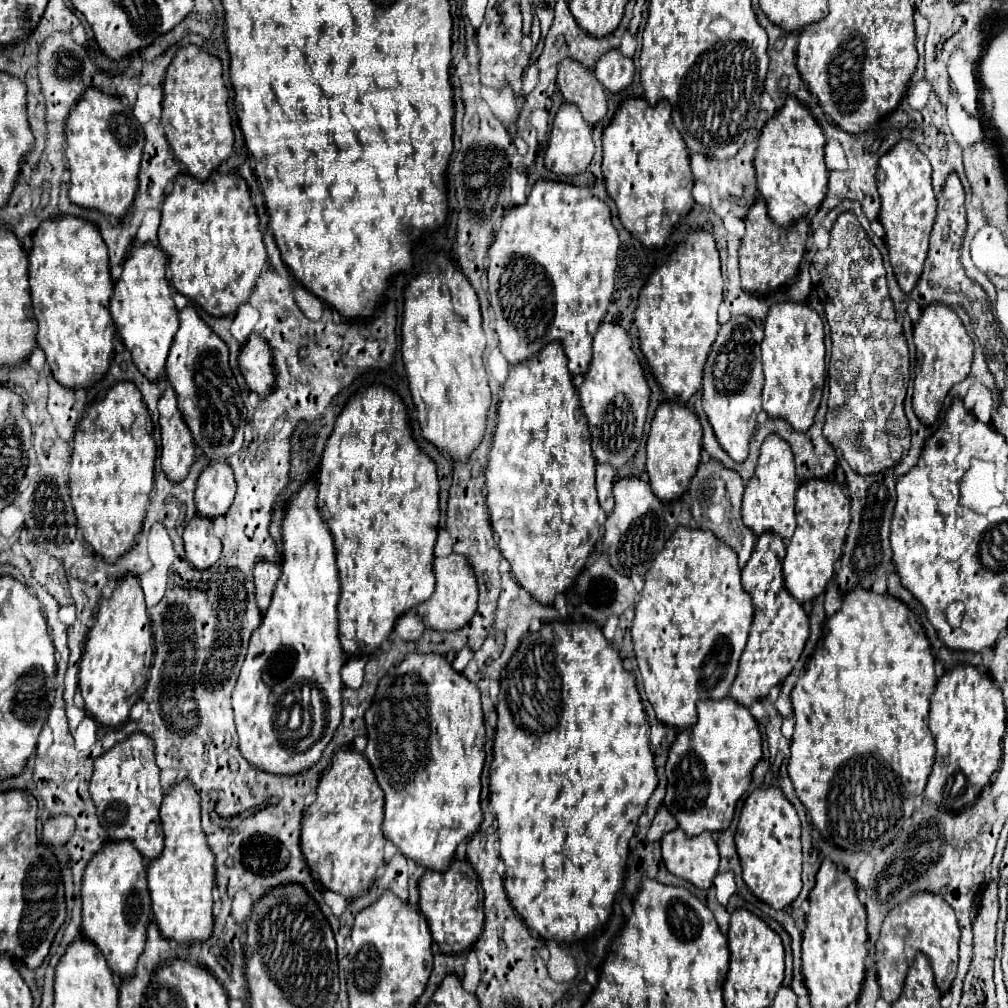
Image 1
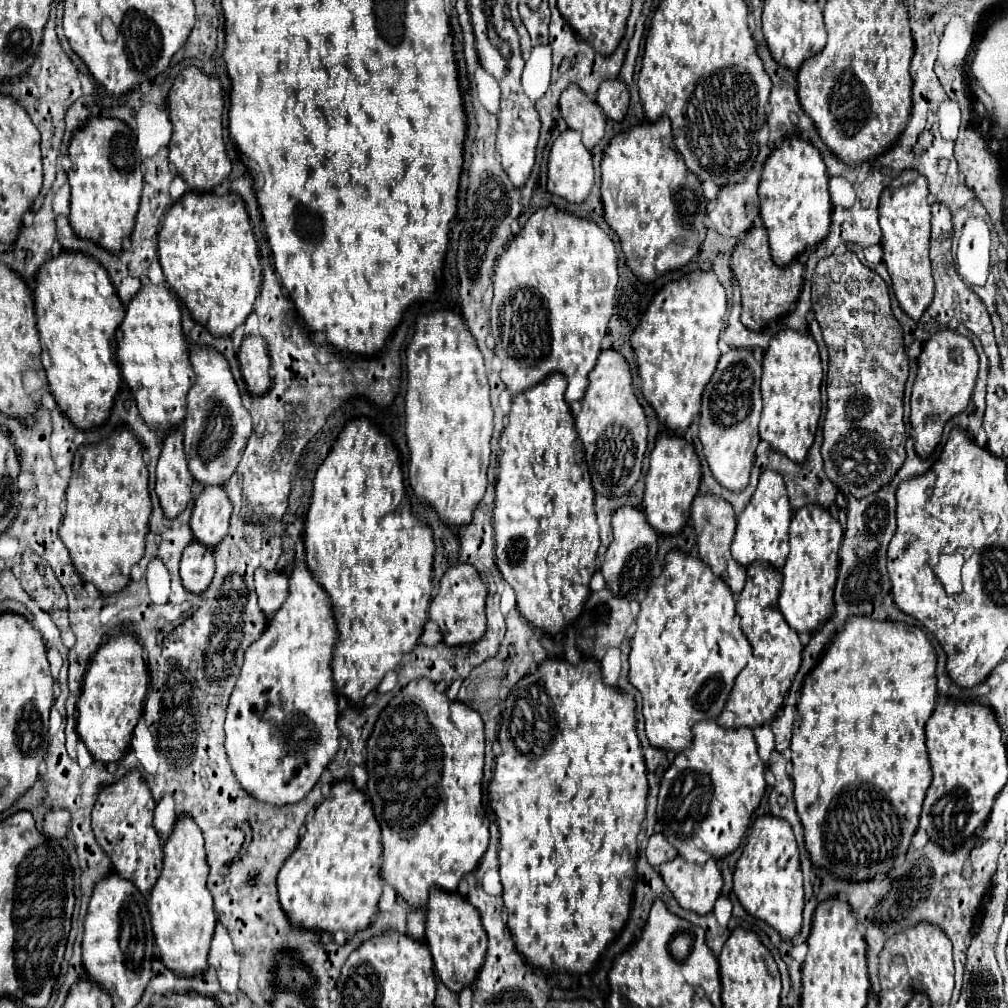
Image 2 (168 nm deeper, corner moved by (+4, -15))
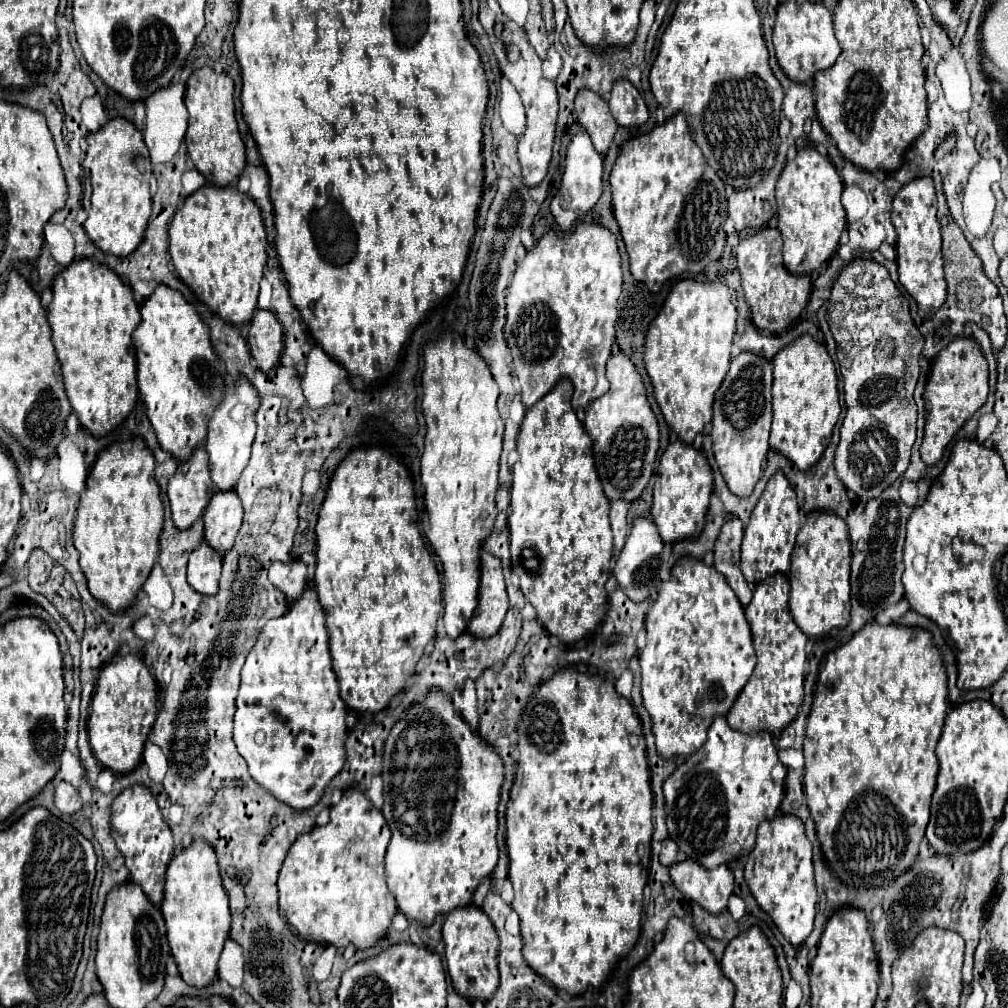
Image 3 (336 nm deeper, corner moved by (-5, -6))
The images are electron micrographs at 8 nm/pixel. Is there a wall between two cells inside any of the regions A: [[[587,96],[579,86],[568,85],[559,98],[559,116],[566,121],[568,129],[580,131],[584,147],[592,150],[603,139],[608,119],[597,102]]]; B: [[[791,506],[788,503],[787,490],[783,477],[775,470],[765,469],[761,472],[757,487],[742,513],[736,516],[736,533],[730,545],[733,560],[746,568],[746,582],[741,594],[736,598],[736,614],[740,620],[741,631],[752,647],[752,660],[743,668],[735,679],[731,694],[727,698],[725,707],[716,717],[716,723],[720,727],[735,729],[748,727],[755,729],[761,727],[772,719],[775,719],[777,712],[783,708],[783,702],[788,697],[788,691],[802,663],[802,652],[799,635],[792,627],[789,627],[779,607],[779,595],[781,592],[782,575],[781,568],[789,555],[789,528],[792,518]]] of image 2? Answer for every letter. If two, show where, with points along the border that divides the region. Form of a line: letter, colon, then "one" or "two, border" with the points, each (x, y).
A: one
B: two, border (746, 568), (755, 561), (762, 564), (770, 564), (779, 570)

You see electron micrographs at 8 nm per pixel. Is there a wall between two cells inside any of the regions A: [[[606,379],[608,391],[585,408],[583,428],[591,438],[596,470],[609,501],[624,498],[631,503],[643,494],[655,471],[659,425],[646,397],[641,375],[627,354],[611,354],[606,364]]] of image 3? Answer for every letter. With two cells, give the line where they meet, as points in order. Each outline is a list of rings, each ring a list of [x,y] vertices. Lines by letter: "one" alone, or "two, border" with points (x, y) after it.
A: one

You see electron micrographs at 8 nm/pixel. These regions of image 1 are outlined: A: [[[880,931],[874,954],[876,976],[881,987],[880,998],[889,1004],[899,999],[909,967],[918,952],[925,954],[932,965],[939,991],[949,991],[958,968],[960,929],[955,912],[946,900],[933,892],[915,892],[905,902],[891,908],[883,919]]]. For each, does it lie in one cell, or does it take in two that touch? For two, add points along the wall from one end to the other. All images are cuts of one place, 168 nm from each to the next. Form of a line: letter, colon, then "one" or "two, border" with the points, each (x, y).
A: one

